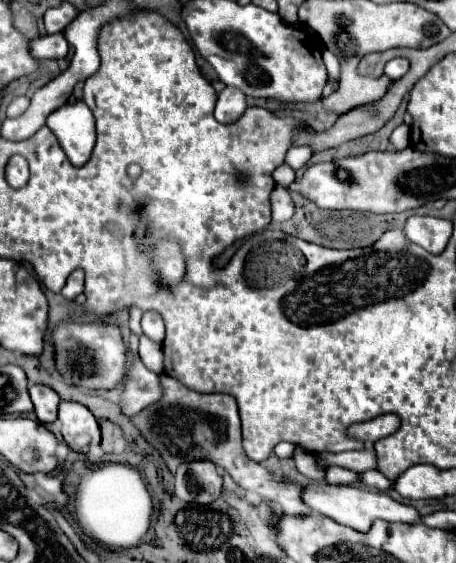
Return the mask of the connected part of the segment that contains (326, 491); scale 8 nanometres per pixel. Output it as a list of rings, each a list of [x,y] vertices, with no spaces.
[[[310,485],[304,489],[304,503],[318,515],[324,515],[344,527],[352,527],[354,531],[368,531],[376,519],[392,521],[392,523],[416,523],[420,519],[420,513],[410,507],[394,501],[392,497],[384,493],[376,493],[370,489],[360,489],[360,487],[348,487],[348,485]]]

